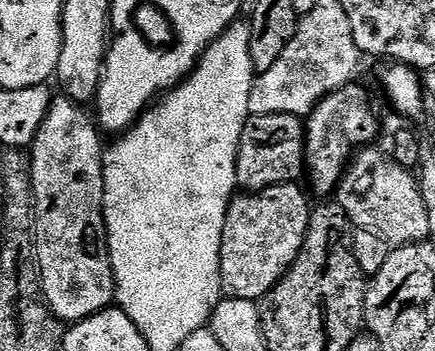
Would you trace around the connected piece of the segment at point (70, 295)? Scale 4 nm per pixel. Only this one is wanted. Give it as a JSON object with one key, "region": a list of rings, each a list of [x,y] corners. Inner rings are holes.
{"region":[[[66,95],[56,96],[45,115],[45,123],[41,123],[41,131],[37,131],[37,139],[29,146],[31,182],[35,196],[35,255],[43,280],[43,296],[55,316],[64,323],[84,321],[103,309],[112,308],[115,301],[115,276],[103,214],[105,144],[96,118],[83,109],[86,108],[82,104],[72,101]]]}

